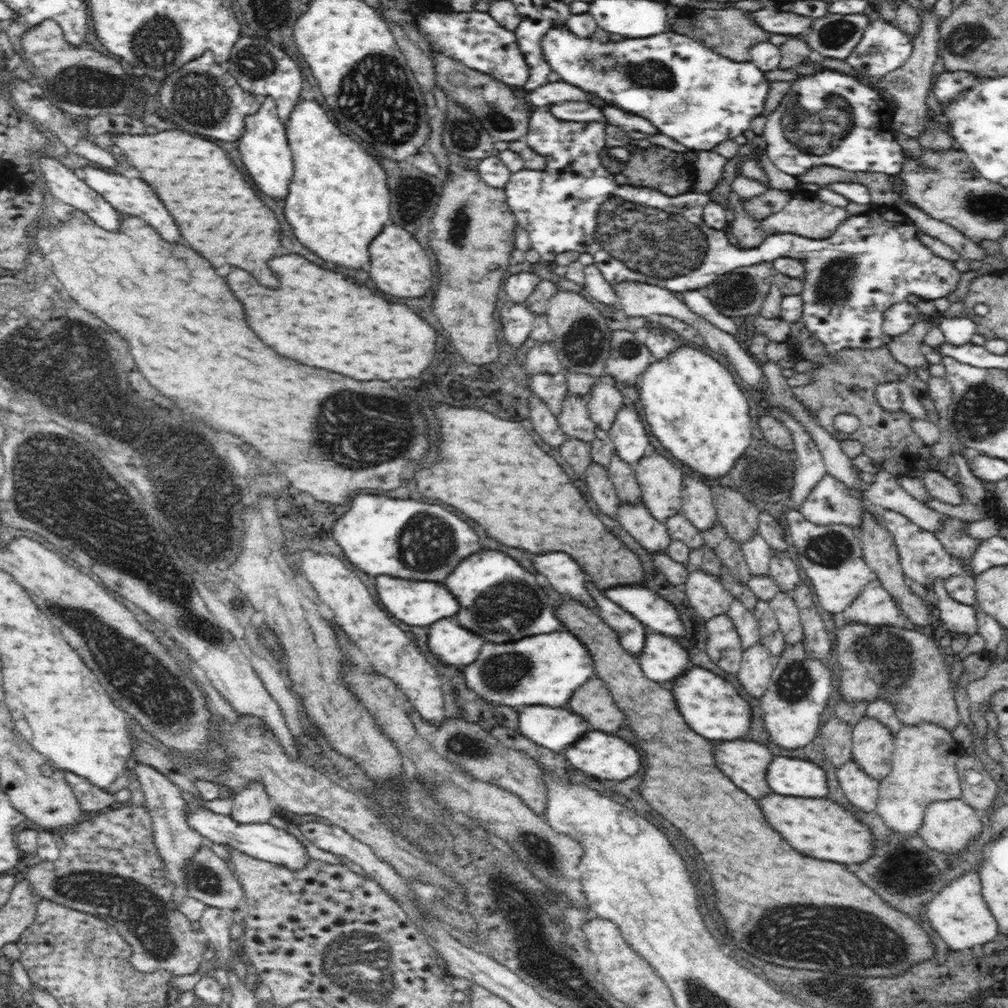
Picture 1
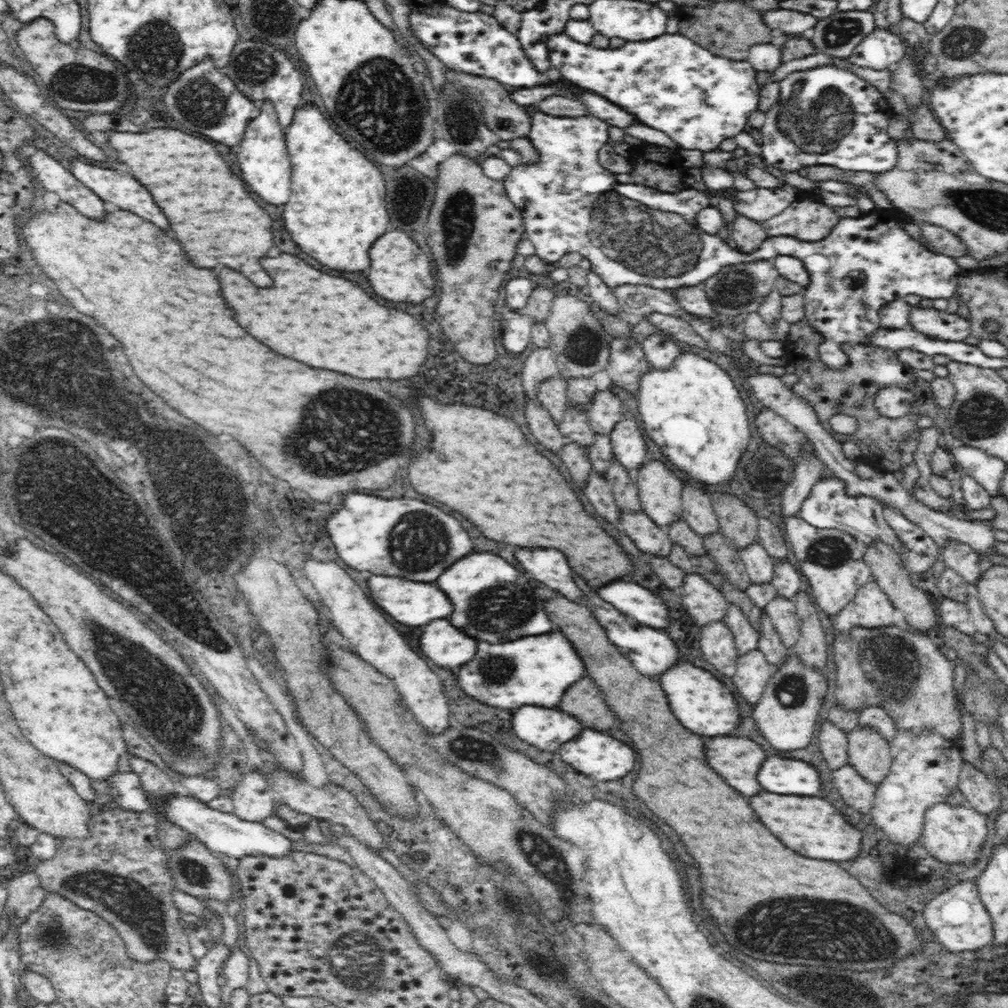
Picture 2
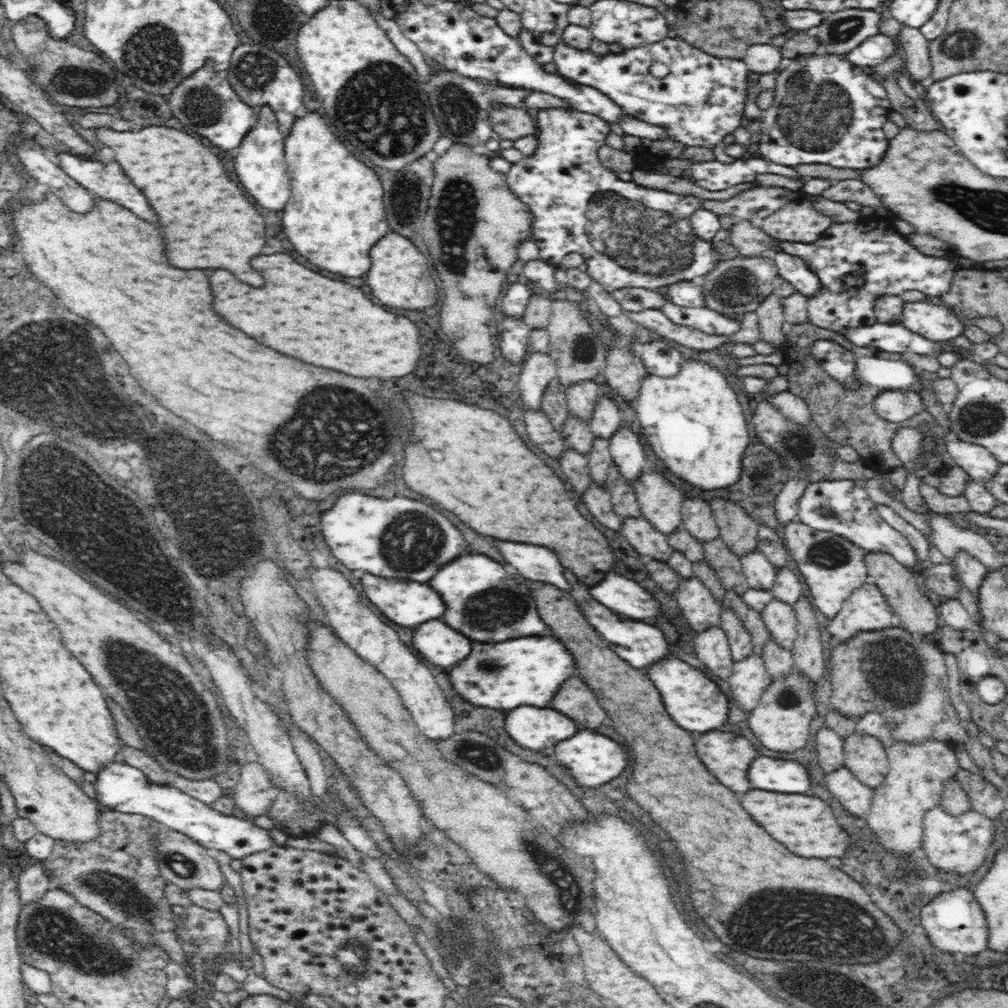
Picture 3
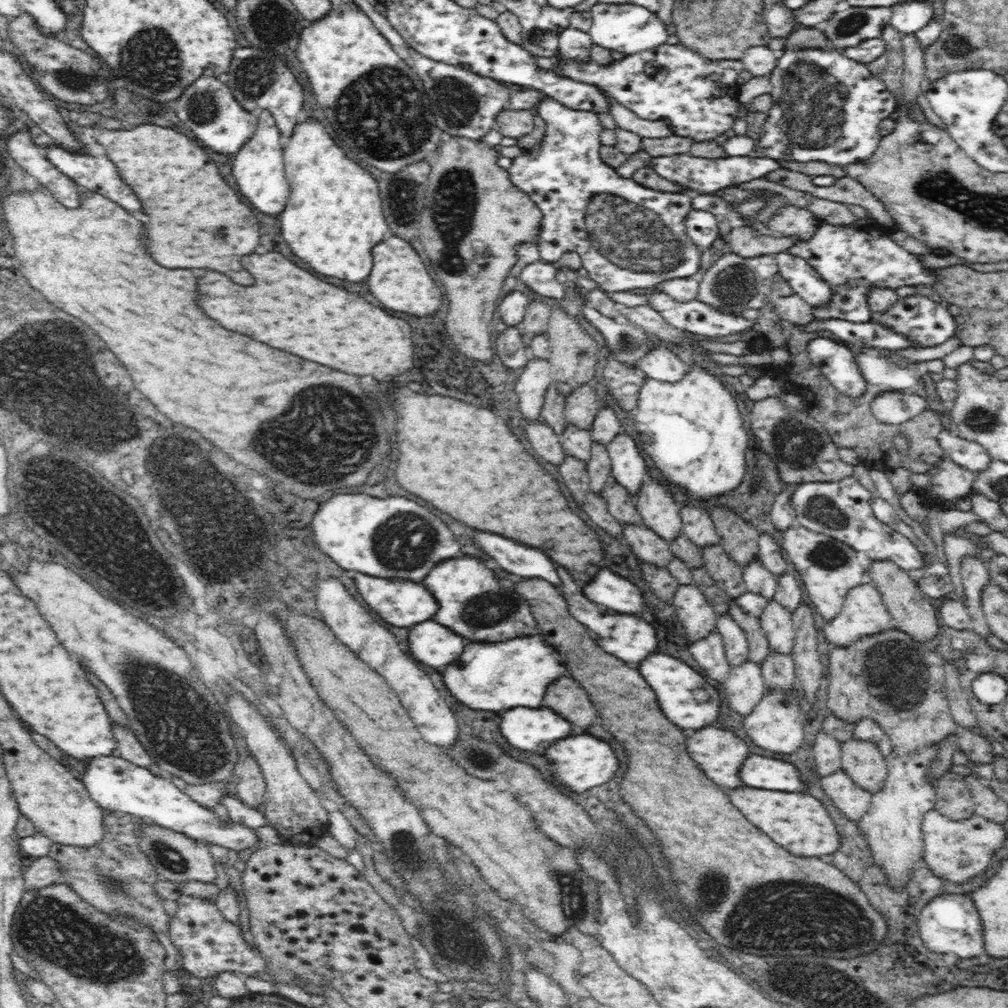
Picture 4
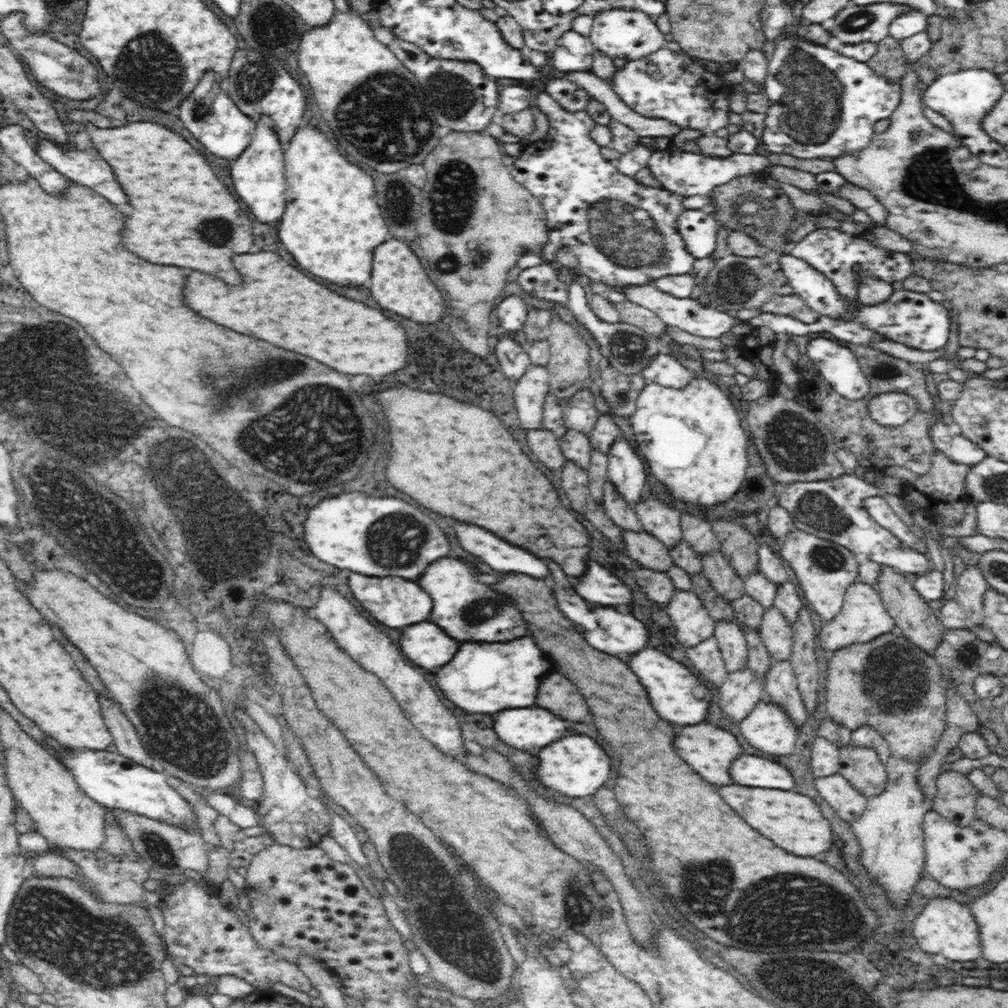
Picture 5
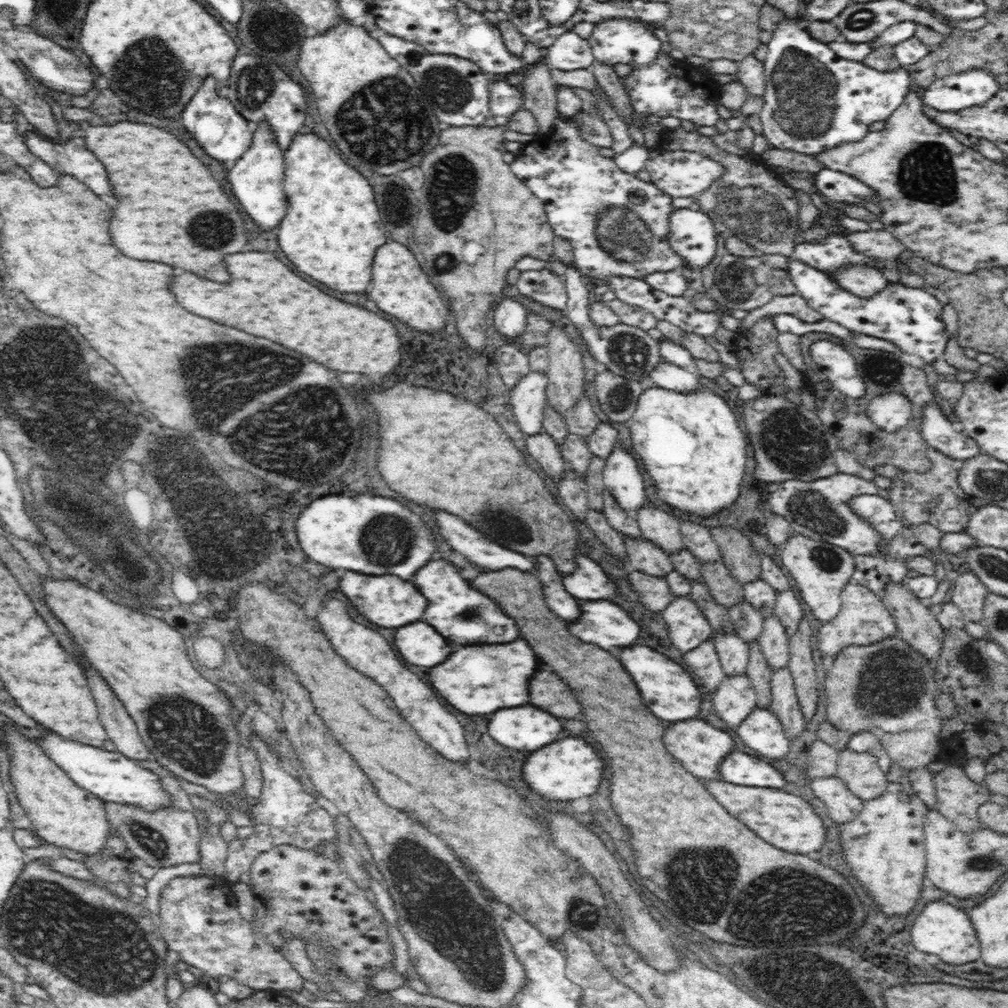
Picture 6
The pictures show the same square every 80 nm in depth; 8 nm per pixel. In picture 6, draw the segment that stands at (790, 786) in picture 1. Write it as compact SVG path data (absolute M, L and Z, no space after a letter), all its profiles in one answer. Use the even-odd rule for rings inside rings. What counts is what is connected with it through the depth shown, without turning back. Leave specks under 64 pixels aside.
M742 752L726 755L719 766L721 780L740 786L770 789L782 788L786 779L773 766Z

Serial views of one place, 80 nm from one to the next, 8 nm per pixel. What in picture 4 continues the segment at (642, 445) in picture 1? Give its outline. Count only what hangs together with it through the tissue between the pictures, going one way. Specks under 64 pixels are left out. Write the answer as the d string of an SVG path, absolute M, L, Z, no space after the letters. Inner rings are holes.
M620 433L606 447L611 462L611 475L636 497L648 475L646 460L640 455L638 442L626 433Z

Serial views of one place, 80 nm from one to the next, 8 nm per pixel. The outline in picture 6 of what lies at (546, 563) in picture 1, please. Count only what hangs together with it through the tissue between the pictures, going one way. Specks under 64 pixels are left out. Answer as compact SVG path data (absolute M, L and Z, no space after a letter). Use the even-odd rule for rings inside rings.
M430 510L430 514L432 514L432 520L436 522L438 534L452 546L452 550L460 552L462 556L465 556L470 562L474 562L474 564L478 565L480 568L488 568L490 571L502 570L503 568L516 568L524 572L535 572L537 564L535 564L534 557L498 546L496 542L488 540L488 538L486 538L484 534L480 534L478 530L470 528L464 520L456 518L456 516L448 514L448 512L442 512L442 510Z

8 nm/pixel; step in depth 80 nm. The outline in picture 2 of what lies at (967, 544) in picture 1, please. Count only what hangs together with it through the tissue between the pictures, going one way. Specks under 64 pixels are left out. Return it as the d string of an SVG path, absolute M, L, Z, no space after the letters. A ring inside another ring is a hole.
M957 540L946 542L946 546L941 552L941 558L946 567L954 569L970 584L977 584L983 567L979 564L979 554L974 552L970 546L957 542Z

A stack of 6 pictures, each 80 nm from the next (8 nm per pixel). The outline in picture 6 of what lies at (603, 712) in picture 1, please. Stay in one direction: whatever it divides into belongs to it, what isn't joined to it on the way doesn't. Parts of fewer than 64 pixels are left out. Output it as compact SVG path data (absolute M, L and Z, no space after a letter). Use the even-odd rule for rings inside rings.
M545 667L530 678L530 704L558 716L560 720L578 718L583 714L582 705L570 688L554 671Z

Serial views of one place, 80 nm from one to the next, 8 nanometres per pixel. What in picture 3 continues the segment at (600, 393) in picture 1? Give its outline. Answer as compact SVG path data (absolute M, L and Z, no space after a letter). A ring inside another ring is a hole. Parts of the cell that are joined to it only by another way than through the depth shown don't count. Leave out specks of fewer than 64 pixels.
M600 395L588 420L589 429L594 433L595 438L609 440L614 432L621 428L621 414L612 399Z

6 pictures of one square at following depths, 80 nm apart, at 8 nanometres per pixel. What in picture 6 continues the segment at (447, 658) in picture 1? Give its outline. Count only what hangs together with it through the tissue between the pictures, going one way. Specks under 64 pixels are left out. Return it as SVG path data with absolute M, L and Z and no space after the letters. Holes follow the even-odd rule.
M414 622L394 630L394 646L406 662L426 668L444 662L452 654L450 644L424 622Z

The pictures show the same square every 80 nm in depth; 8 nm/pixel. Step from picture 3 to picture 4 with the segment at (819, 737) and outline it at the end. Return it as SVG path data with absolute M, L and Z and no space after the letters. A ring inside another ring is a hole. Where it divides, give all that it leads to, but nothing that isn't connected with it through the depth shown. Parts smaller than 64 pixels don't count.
M818 732L813 744L813 756L816 758L815 766L820 776L828 776L841 770L841 743L836 736L828 732Z

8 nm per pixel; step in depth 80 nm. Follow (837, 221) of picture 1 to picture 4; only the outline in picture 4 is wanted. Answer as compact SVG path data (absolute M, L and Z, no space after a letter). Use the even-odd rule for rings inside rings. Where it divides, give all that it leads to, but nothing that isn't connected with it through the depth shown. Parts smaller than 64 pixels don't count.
M786 204L779 214L769 221L768 228L782 234L782 239L790 240L796 236L799 241L804 241L814 236L814 232L823 224L823 220L808 209Z

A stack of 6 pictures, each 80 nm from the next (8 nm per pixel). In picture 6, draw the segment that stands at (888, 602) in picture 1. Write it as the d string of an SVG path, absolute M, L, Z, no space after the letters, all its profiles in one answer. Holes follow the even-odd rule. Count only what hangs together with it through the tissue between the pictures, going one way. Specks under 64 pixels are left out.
M849 582L841 592L840 612L832 620L823 622L816 632L817 648L828 663L840 651L851 645L872 645L881 640L886 640L886 638L897 636L896 632L897 624L886 608L882 597L866 586Z

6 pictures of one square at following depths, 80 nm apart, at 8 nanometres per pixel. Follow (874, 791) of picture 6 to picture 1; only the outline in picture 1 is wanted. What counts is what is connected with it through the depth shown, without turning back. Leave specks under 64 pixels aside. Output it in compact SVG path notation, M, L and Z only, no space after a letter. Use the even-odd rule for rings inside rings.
M864 716L853 726L851 758L870 778L881 781L891 771L894 740L883 722Z

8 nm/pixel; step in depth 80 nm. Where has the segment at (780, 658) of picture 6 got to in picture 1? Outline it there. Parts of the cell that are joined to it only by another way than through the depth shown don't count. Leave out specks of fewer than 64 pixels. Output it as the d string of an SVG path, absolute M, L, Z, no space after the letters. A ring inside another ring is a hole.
M779 590L778 594L769 600L769 605L774 611L779 631L783 634L788 646L801 642L804 623L791 595Z

